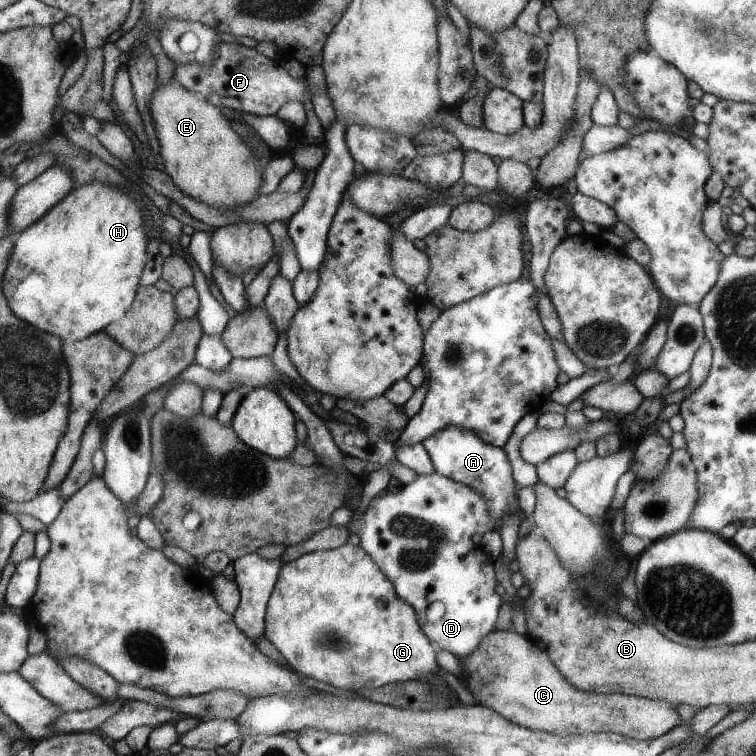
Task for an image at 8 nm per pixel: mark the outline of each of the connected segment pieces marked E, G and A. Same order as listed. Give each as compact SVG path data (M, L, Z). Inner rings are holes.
M171 77L163 85L156 85L151 90L151 100L147 104L151 124L155 130L155 138L159 144L159 157L162 161L163 172L170 180L190 198L201 200L207 206L224 210L236 210L254 202L260 196L259 187L262 186L262 174L259 163L255 162L252 150L245 146L244 140L233 132L230 120L221 114L213 103L199 99L197 95L187 90L182 83Z
M347 543L303 554L281 566L266 603L263 635L299 676L346 691L415 681L438 666L434 648L418 626L413 608L395 595L393 584L365 551Z
M447 428L441 433L433 434L431 438L420 444L423 444L427 455L430 456L436 474L469 486L471 490L475 490L475 494L483 498L487 512L495 520L495 526L491 530L497 532L505 510L523 516L521 522L525 520L526 515L523 514L516 500L518 492L515 492L515 488L518 486L514 480L513 468L504 449L493 447L490 443L483 442L473 432L461 428Z

